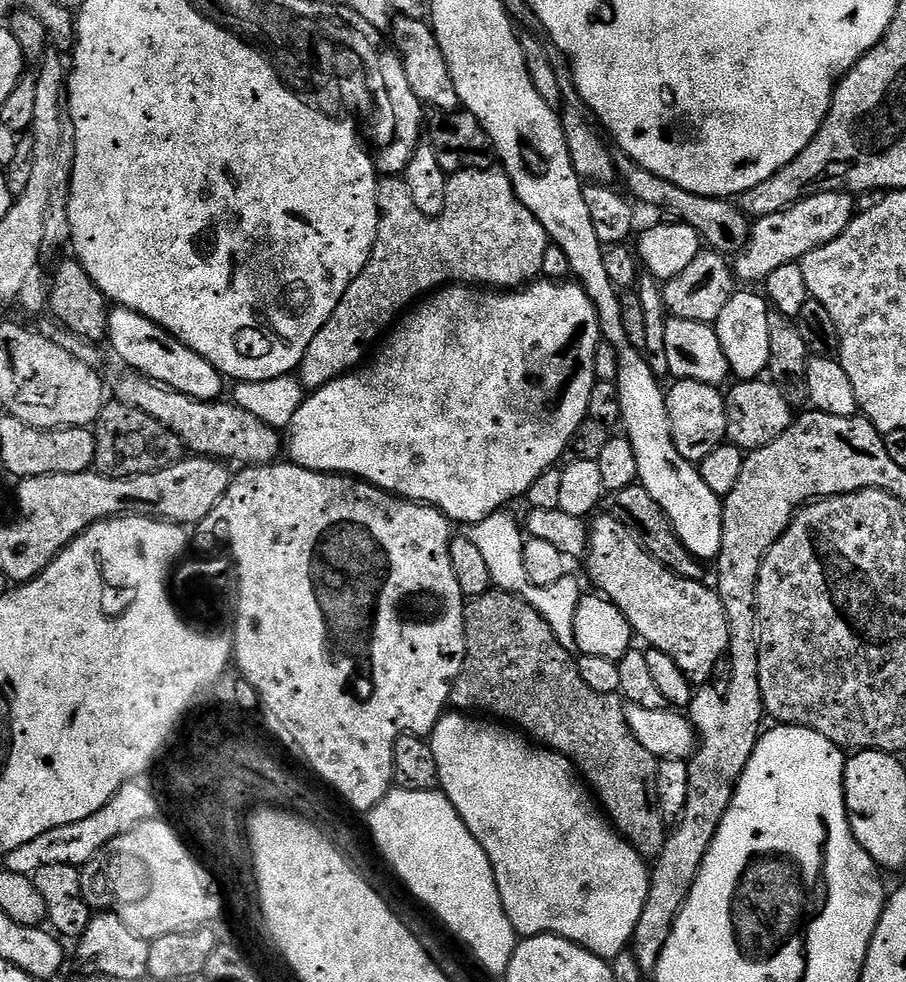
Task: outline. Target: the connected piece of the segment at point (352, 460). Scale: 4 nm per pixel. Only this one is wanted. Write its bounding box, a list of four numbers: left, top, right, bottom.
[286,278,602,525]

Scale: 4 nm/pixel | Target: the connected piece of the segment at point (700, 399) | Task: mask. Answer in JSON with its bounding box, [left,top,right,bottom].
[667,380,728,462]

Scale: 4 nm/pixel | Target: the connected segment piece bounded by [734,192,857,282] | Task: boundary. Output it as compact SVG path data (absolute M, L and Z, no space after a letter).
M819 192L790 205L784 212L759 217L752 224L752 232L743 250L735 257L734 275L737 281L767 280L778 266L795 264L804 259L806 254L834 242L838 234L850 226L852 217L857 213L855 199L847 192Z

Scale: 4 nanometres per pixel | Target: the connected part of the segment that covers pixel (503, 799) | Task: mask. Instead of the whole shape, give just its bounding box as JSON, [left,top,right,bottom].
[430,710,652,961]

